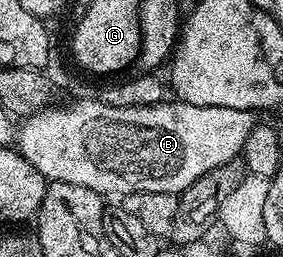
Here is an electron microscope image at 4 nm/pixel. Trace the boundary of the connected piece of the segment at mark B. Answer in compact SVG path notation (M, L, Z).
M102 98L79 99L68 107L50 105L24 118L17 127L17 150L49 181L85 185L98 195L122 197L134 191L179 195L193 181L236 158L245 145L245 137L257 125L253 111L228 107L198 107L178 101L154 103L148 107L114 107Z

